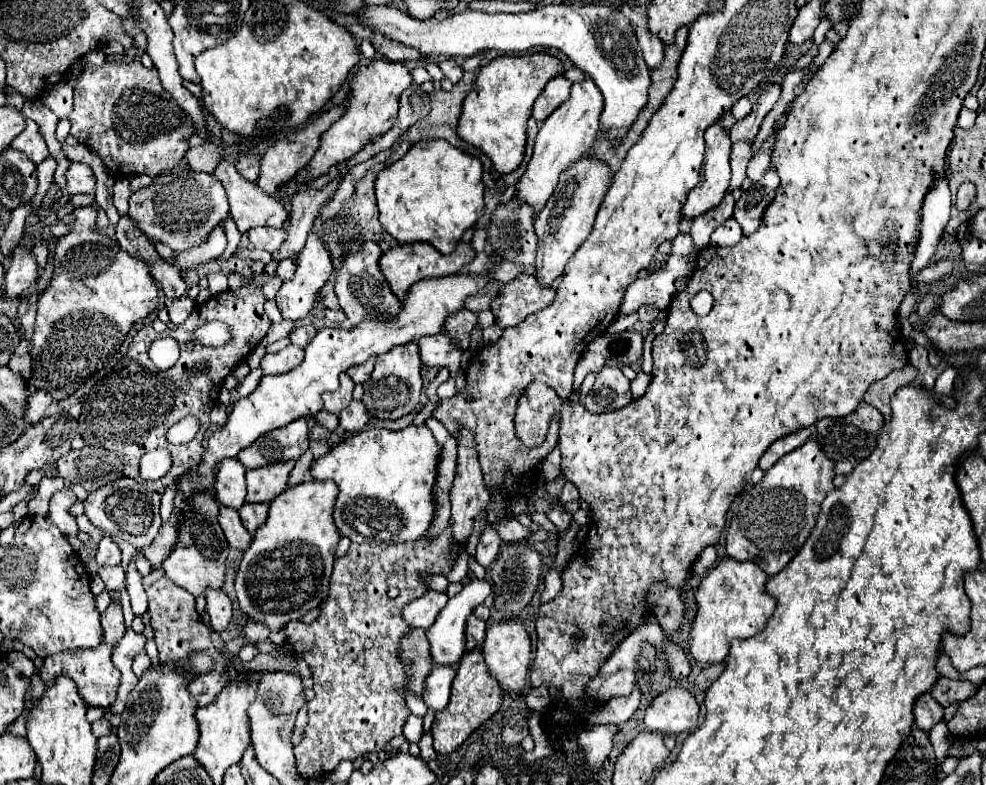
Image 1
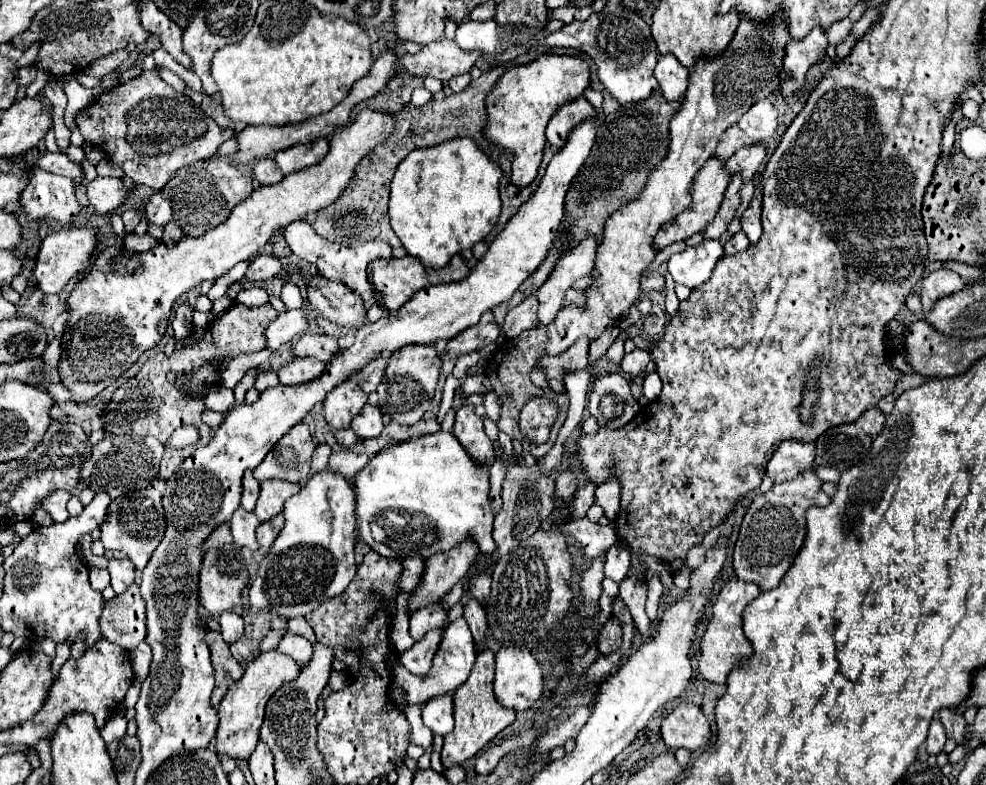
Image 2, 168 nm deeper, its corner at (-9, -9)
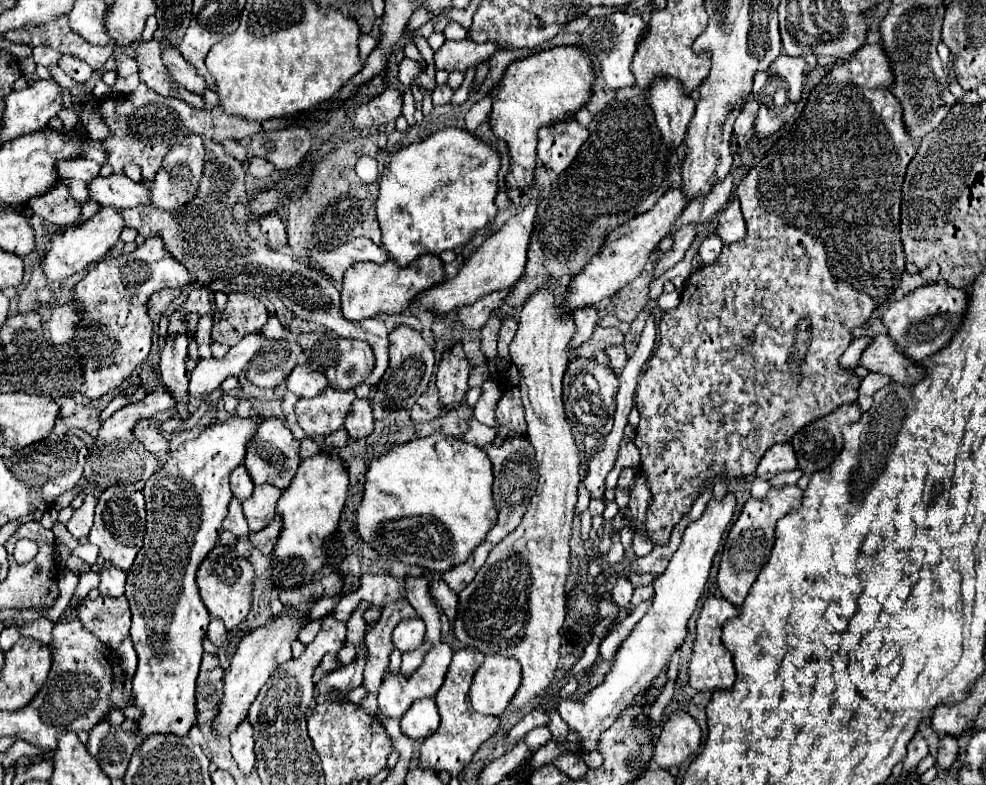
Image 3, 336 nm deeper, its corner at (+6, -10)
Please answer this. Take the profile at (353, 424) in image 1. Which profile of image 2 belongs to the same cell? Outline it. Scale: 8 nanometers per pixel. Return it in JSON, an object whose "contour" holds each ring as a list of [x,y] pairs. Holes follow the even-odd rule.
{"contour":[[[365,405],[359,415],[353,417],[351,429],[355,431],[357,437],[369,439],[369,437],[379,437],[383,431],[383,421],[381,421],[381,411],[375,405]]]}

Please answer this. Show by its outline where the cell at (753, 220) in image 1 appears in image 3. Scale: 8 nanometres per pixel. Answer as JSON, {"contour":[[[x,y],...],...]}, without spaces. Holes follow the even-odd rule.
{"contour":[[[734,198],[728,202],[720,212],[718,212],[718,224],[716,224],[716,234],[724,240],[724,244],[738,242],[746,236],[746,224],[740,212],[740,202]]]}

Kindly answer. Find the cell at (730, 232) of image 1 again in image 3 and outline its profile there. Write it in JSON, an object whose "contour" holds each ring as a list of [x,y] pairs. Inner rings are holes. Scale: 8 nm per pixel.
{"contour":[[[716,234],[708,236],[708,238],[702,242],[700,250],[698,250],[698,256],[700,256],[702,264],[704,264],[704,266],[706,266],[706,264],[712,264],[712,262],[714,262],[714,260],[720,256],[722,246],[724,246],[724,242],[722,242],[722,240],[720,240]]]}

